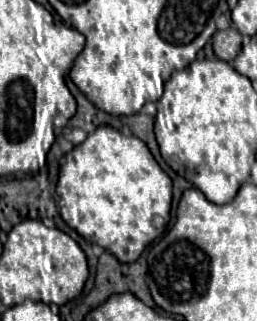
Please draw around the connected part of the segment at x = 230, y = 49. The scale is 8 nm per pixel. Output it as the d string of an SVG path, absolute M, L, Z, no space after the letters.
M233 27L225 31L217 31L213 35L213 51L221 61L231 63L241 51L241 33L237 33L237 29Z

